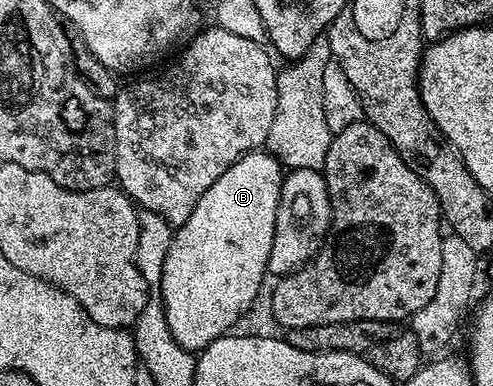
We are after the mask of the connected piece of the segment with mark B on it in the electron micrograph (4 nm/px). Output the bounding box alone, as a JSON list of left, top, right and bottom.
[162,150,283,354]

